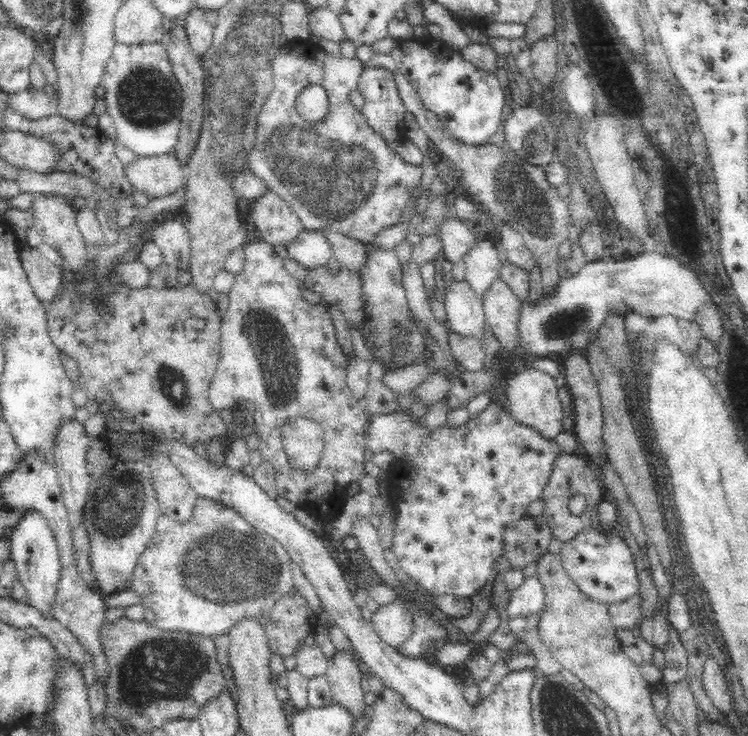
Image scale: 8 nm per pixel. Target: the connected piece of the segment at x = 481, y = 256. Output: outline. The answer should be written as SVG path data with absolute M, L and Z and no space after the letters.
M490 241L477 242L464 259L465 281L479 299L483 298L491 289L492 283L499 278L502 264L498 259L498 249Z

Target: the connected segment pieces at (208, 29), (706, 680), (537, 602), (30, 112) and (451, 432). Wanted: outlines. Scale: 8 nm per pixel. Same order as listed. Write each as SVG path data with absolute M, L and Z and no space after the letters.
M197 7L193 8L181 25L186 33L190 49L202 58L210 50L213 34L213 27L208 23L206 11Z
M708 655L702 672L702 684L710 702L721 713L726 714L732 707L732 698L723 675L723 668L712 655Z
M526 577L524 582L515 590L510 591L508 606L509 616L527 617L530 612L538 610L544 602L545 594L536 577Z
M29 89L20 92L8 92L6 94L6 109L22 115L24 118L44 118L57 112L59 92L56 90L56 98L48 99L40 90Z
M494 403L484 410L477 417L471 418L464 426L450 429L443 425L431 435L424 427L415 428L409 420L406 413L390 413L382 416L370 416L368 430L366 430L367 448L372 450L373 454L391 451L395 455L393 470L390 477L389 486L395 491L392 505L398 509L398 517L394 527L394 536L392 538L391 550L395 553L396 562L394 565L400 566L405 572L418 583L420 583L431 594L454 594L456 596L470 597L475 595L486 582L491 581L497 563L497 559L502 555L502 528L508 522L526 516L529 505L532 501L540 499L540 494L545 488L548 476L552 470L554 458L561 452L554 439L544 438L543 434L533 430L530 426L525 426L511 418L509 412L506 412L500 404Z

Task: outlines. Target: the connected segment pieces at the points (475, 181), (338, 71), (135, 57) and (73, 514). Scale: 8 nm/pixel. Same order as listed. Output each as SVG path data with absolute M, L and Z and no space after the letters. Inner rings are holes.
M399 69L390 73L406 112L414 115L414 120L428 135L436 153L448 158L458 168L465 183L464 188L468 188L468 191L474 194L474 200L479 202L478 206L496 221L508 225L525 240L537 264L538 275L544 289L543 301L549 303L558 294L561 281L558 272L558 247L572 234L572 218L565 200L559 198L557 194L556 185L546 180L542 168L527 164L522 158L516 159L508 148L505 152L492 145L462 144L451 136L432 111L424 108L418 93Z
M290 39L273 58L269 71L272 86L254 118L254 140L248 150L245 167L254 176L261 178L268 190L275 192L292 207L304 230L331 228L364 244L375 240L383 228L398 222L408 202L408 190L412 190L420 182L421 168L404 163L399 155L394 150L391 151L384 140L364 123L362 113L347 100L349 91L356 89L362 63L356 57L337 59L326 54L322 63L314 58L318 49L318 45L310 41L303 43L300 39ZM312 82L322 83L330 99L327 117L313 125L300 118L295 107L298 92Z
M158 42L127 45L115 43L104 62L99 94L112 117L118 140L138 157L172 153L180 126L183 88L176 80L165 45Z
M67 417L60 422L60 425L54 430L54 436L52 436L53 450L52 457L55 461L55 467L58 471L58 479L60 479L60 485L62 485L62 491L64 491L64 502L69 512L69 519L71 525L74 527L74 544L78 551L78 564L80 570L83 571L84 577L89 584L93 584L91 578L91 572L88 568L88 559L86 559L86 550L88 550L88 543L86 543L86 535L84 535L84 529L80 525L80 510L83 510L84 503L86 502L89 485L91 479L88 469L86 468L86 448L88 448L89 437L85 433L80 422L77 422L73 417Z

